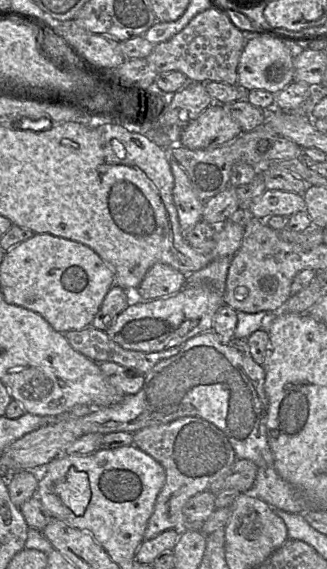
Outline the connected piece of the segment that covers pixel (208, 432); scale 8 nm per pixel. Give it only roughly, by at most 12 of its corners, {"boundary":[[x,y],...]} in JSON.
{"boundary":[[200,417],[133,433],[166,472],[144,541],[179,529],[185,503],[237,460]]}

